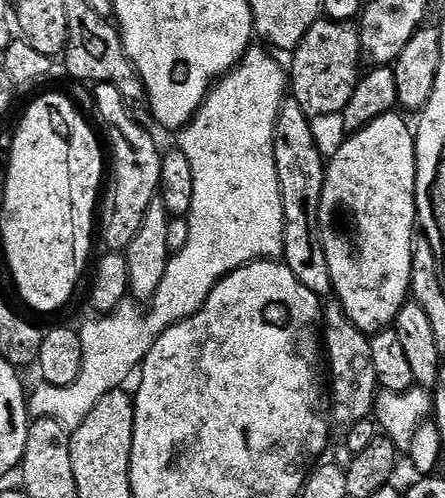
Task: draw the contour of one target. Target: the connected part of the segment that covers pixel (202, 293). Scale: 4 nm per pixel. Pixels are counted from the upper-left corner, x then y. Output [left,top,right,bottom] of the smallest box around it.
[29,45,288,429]

